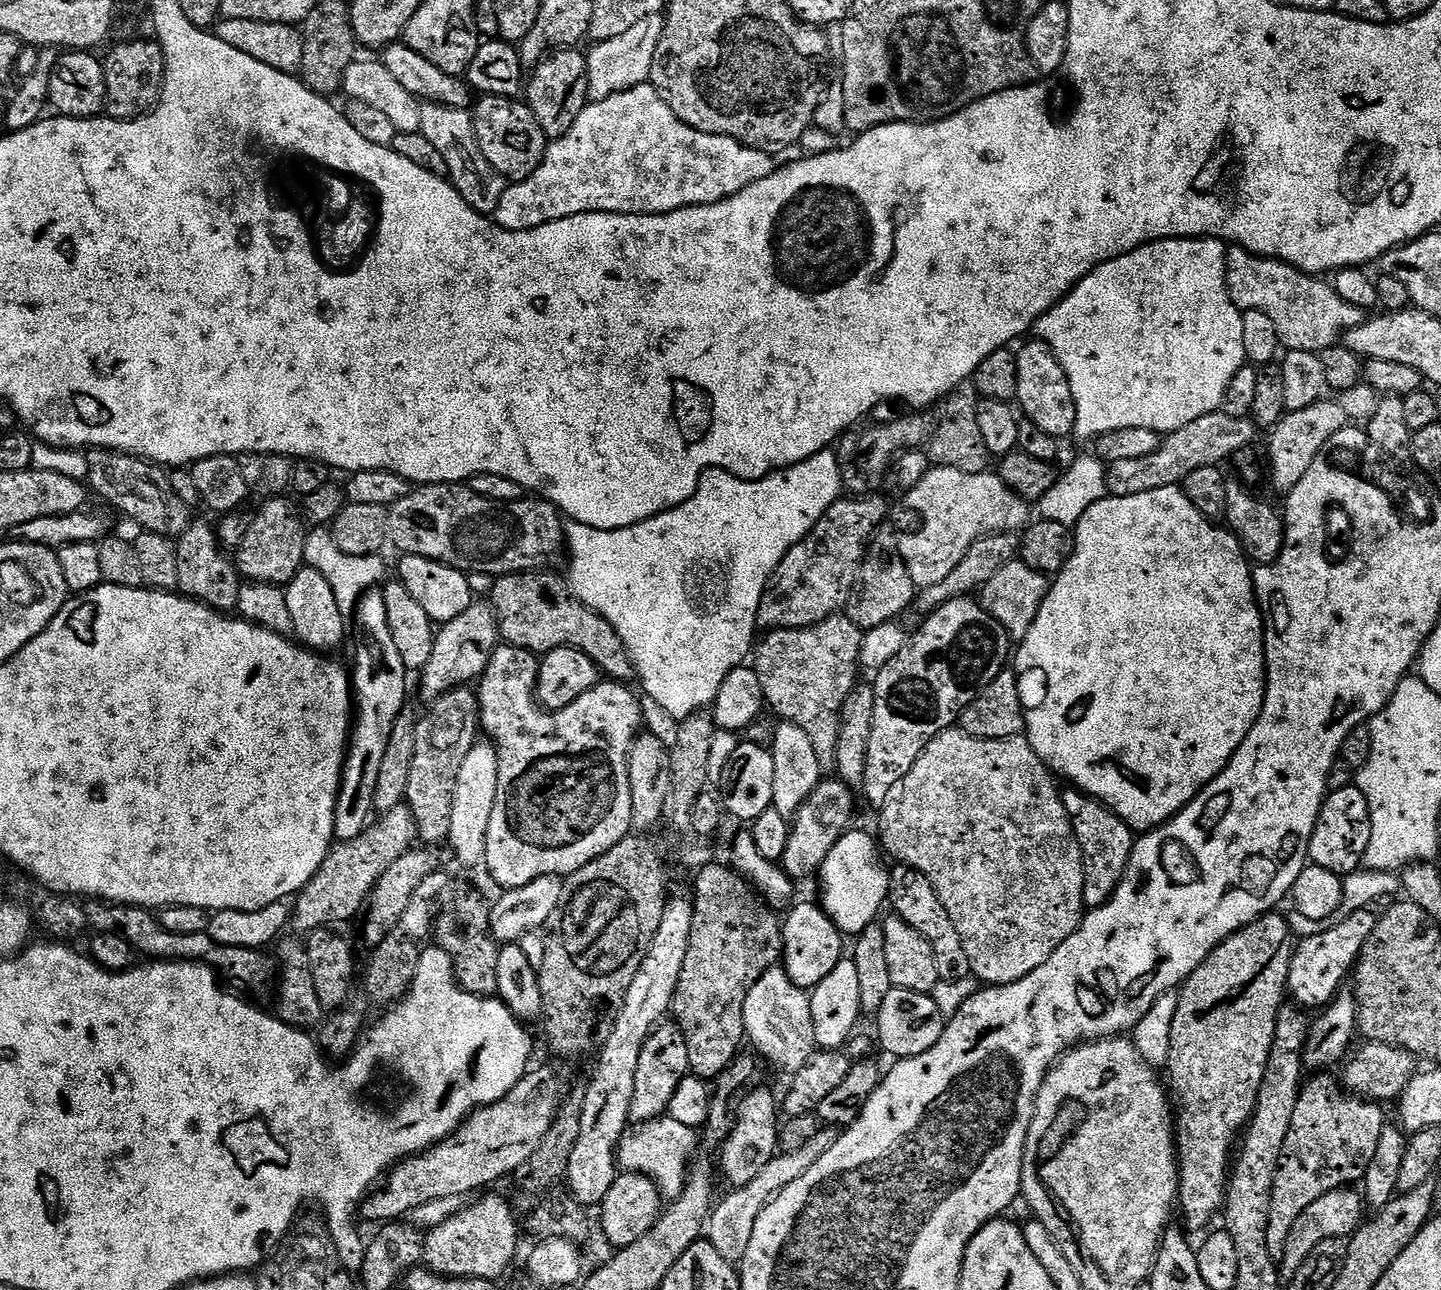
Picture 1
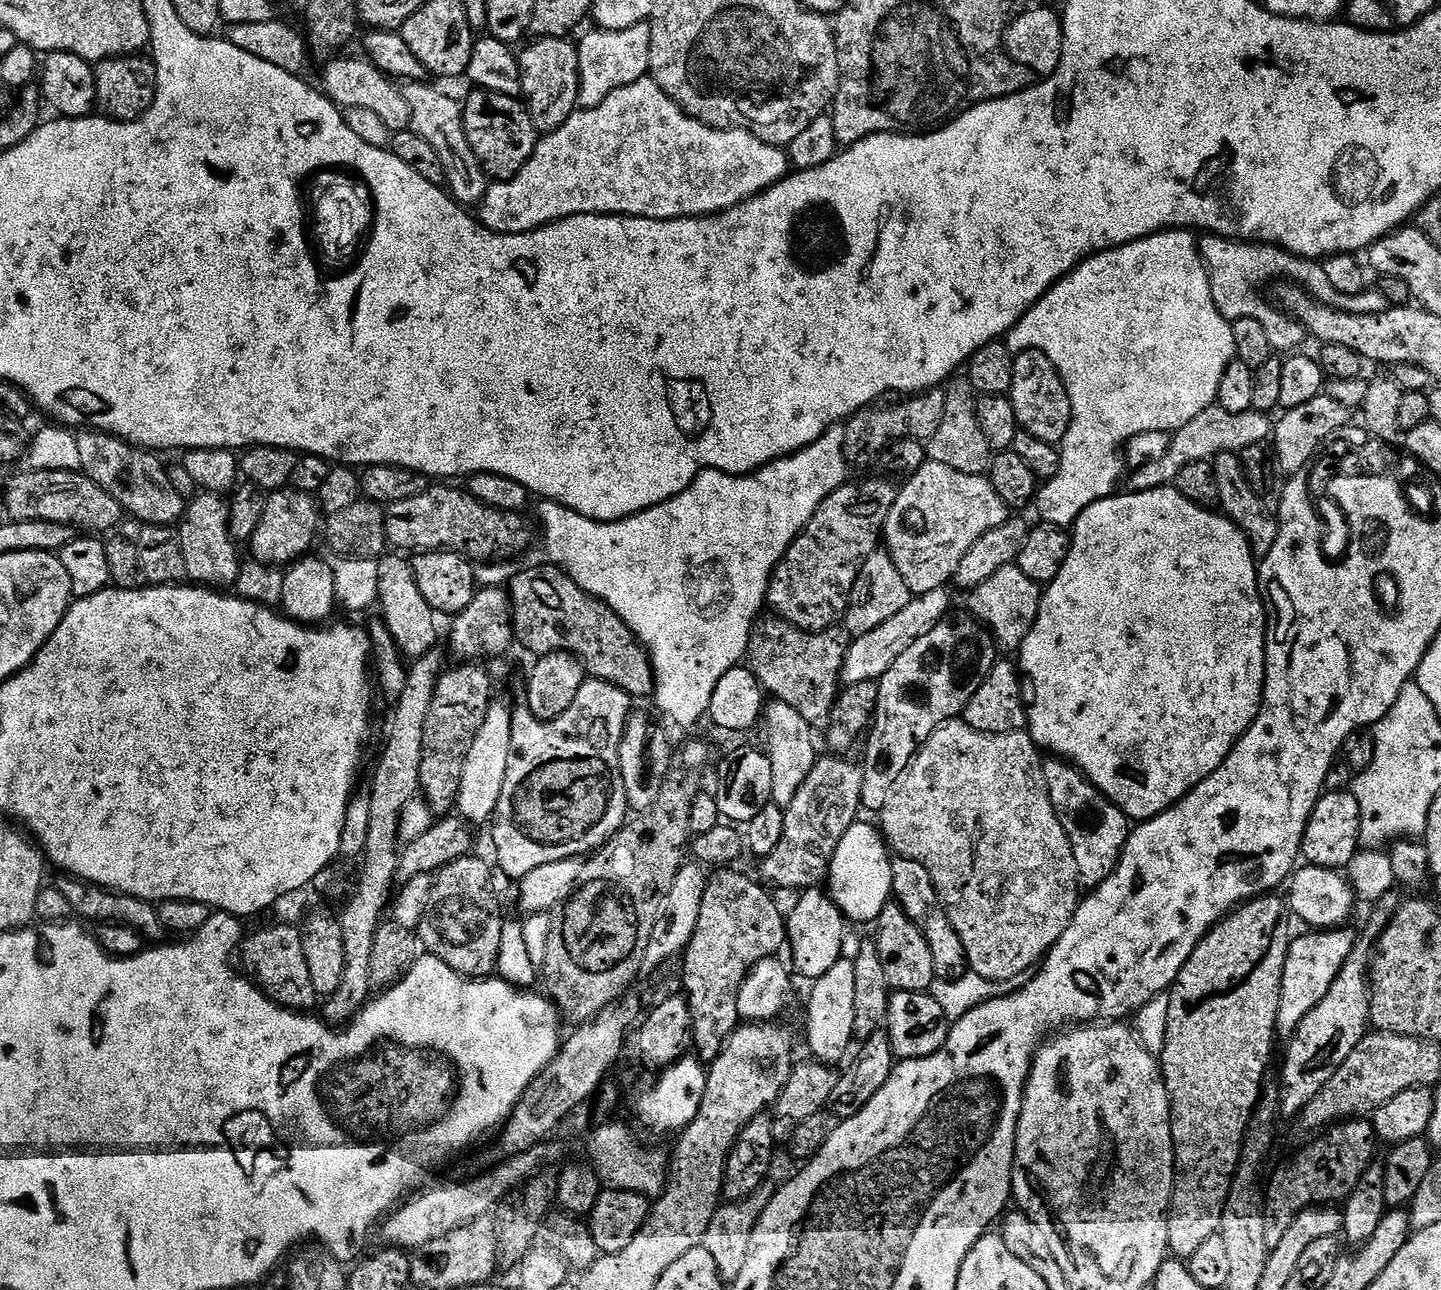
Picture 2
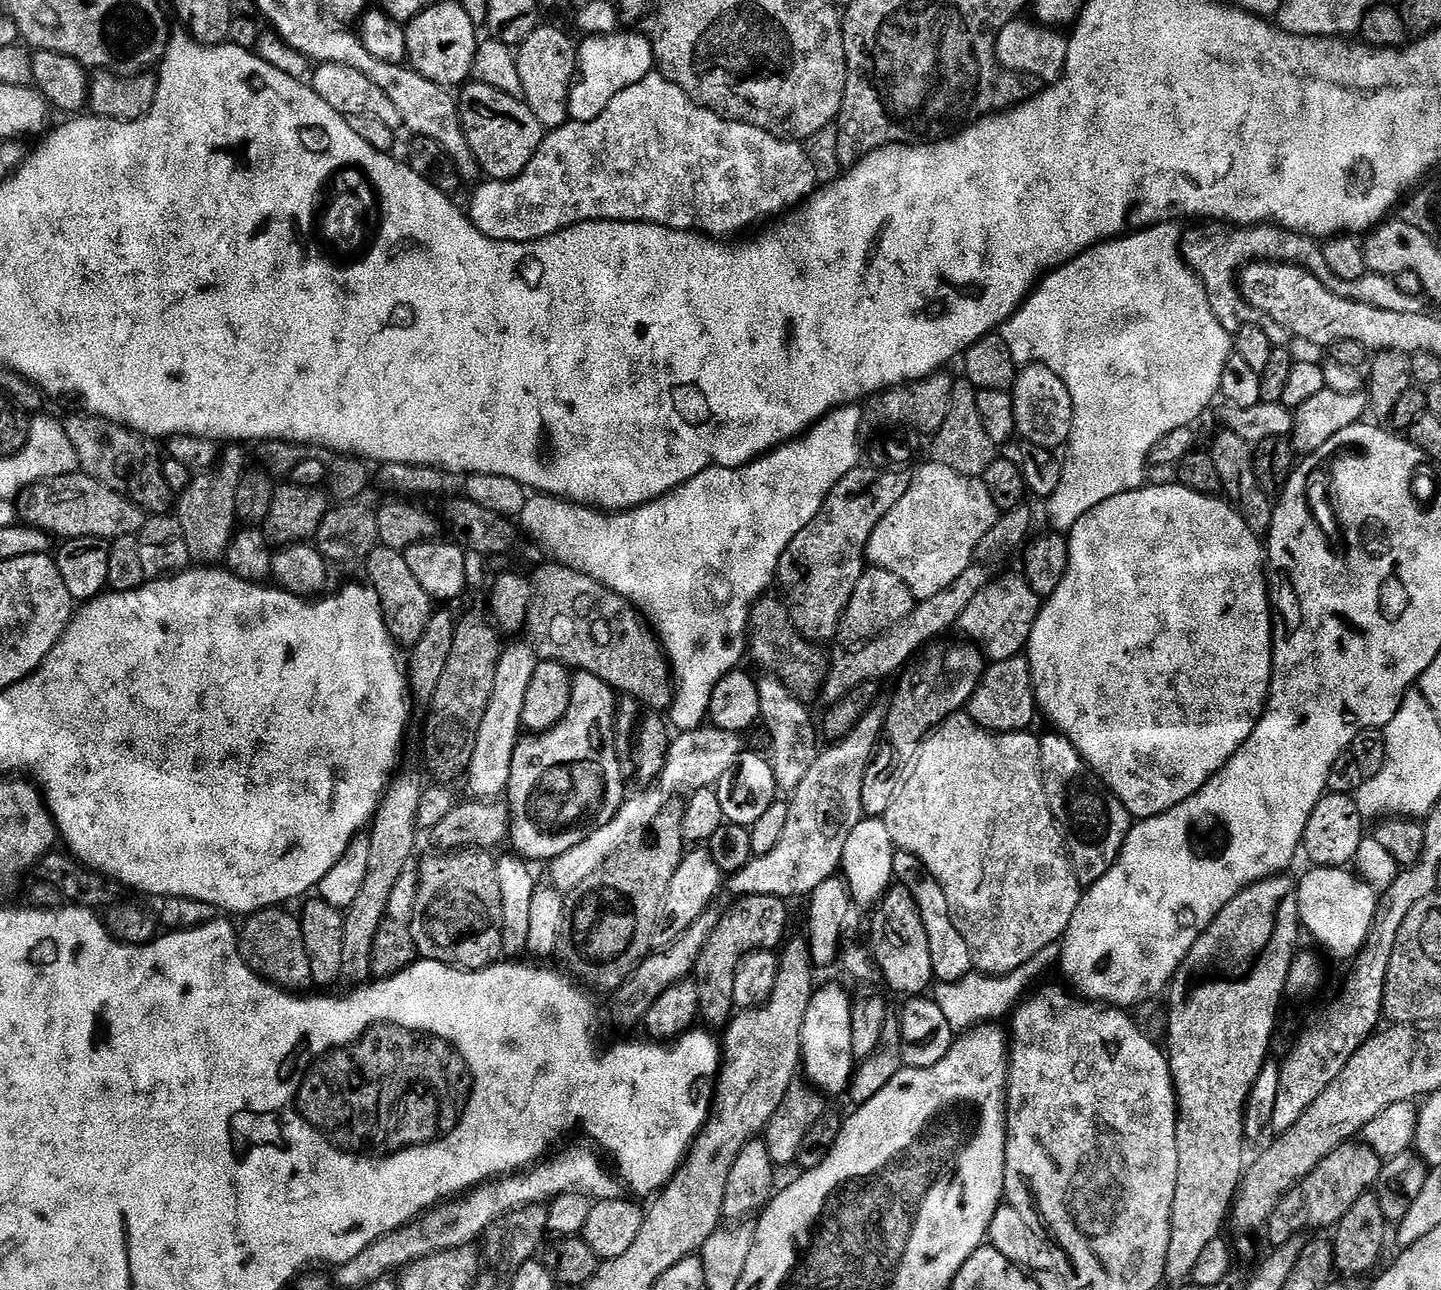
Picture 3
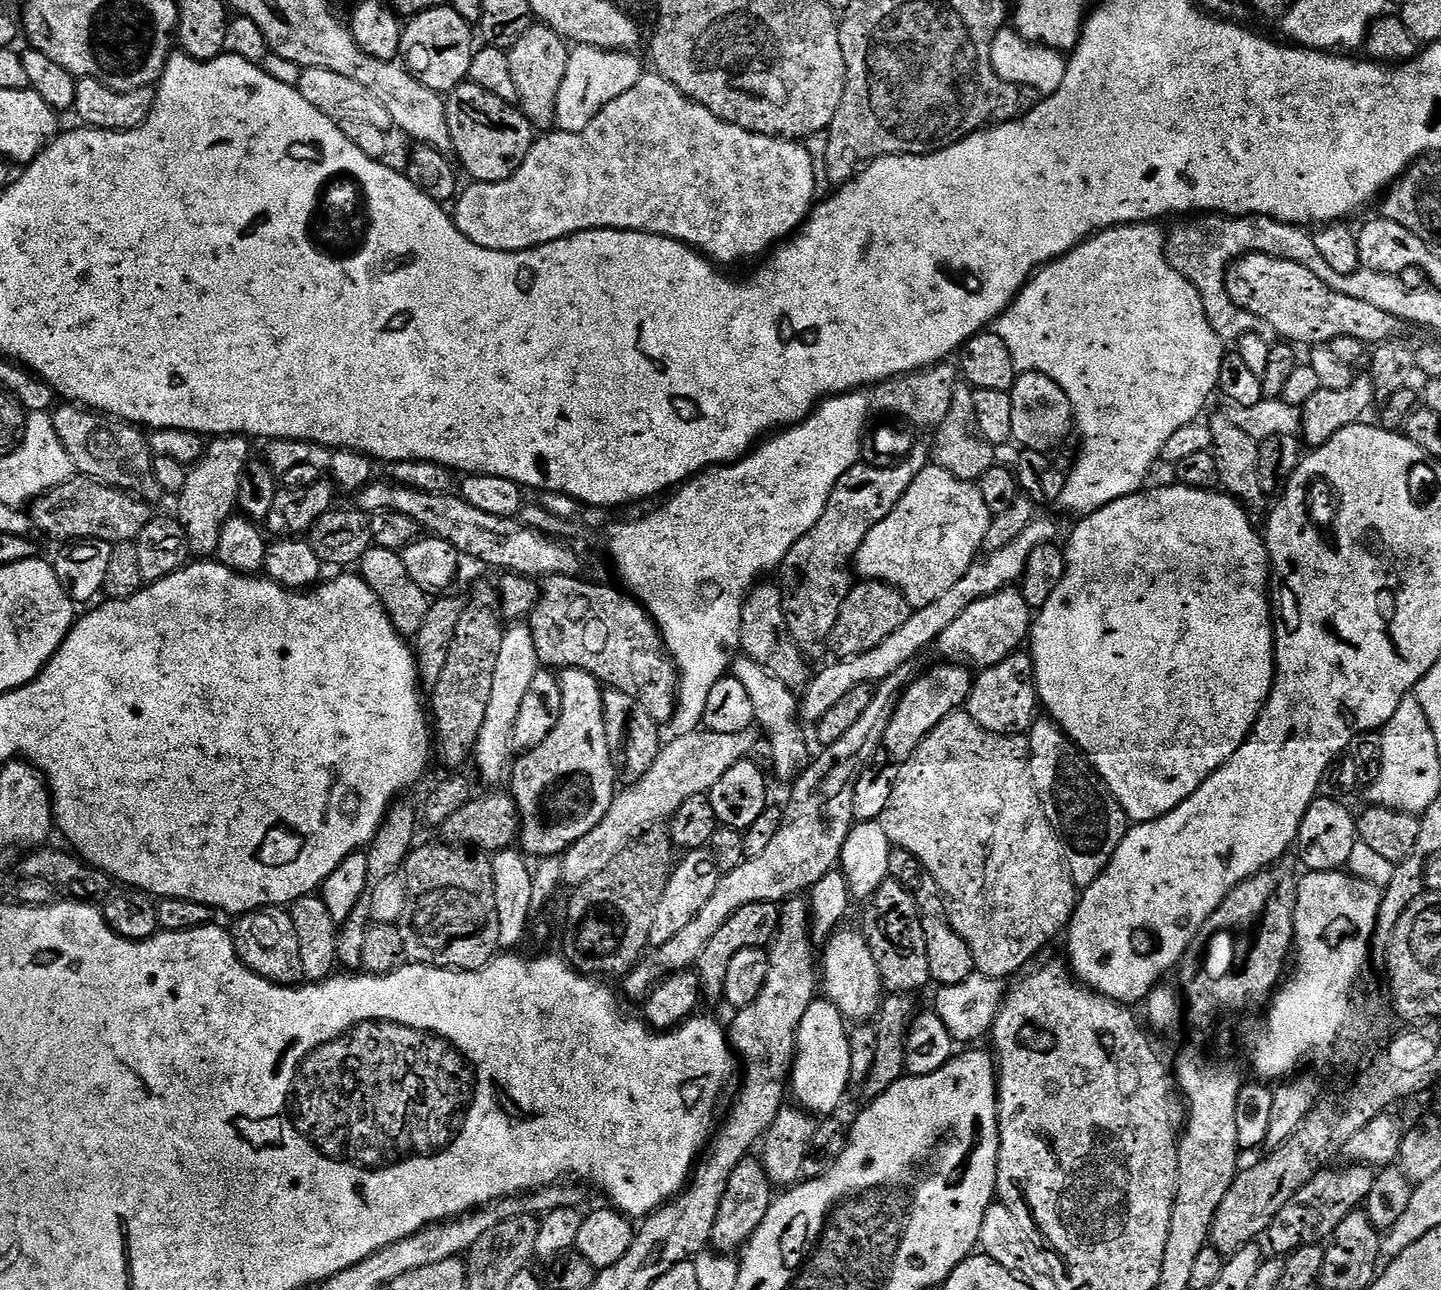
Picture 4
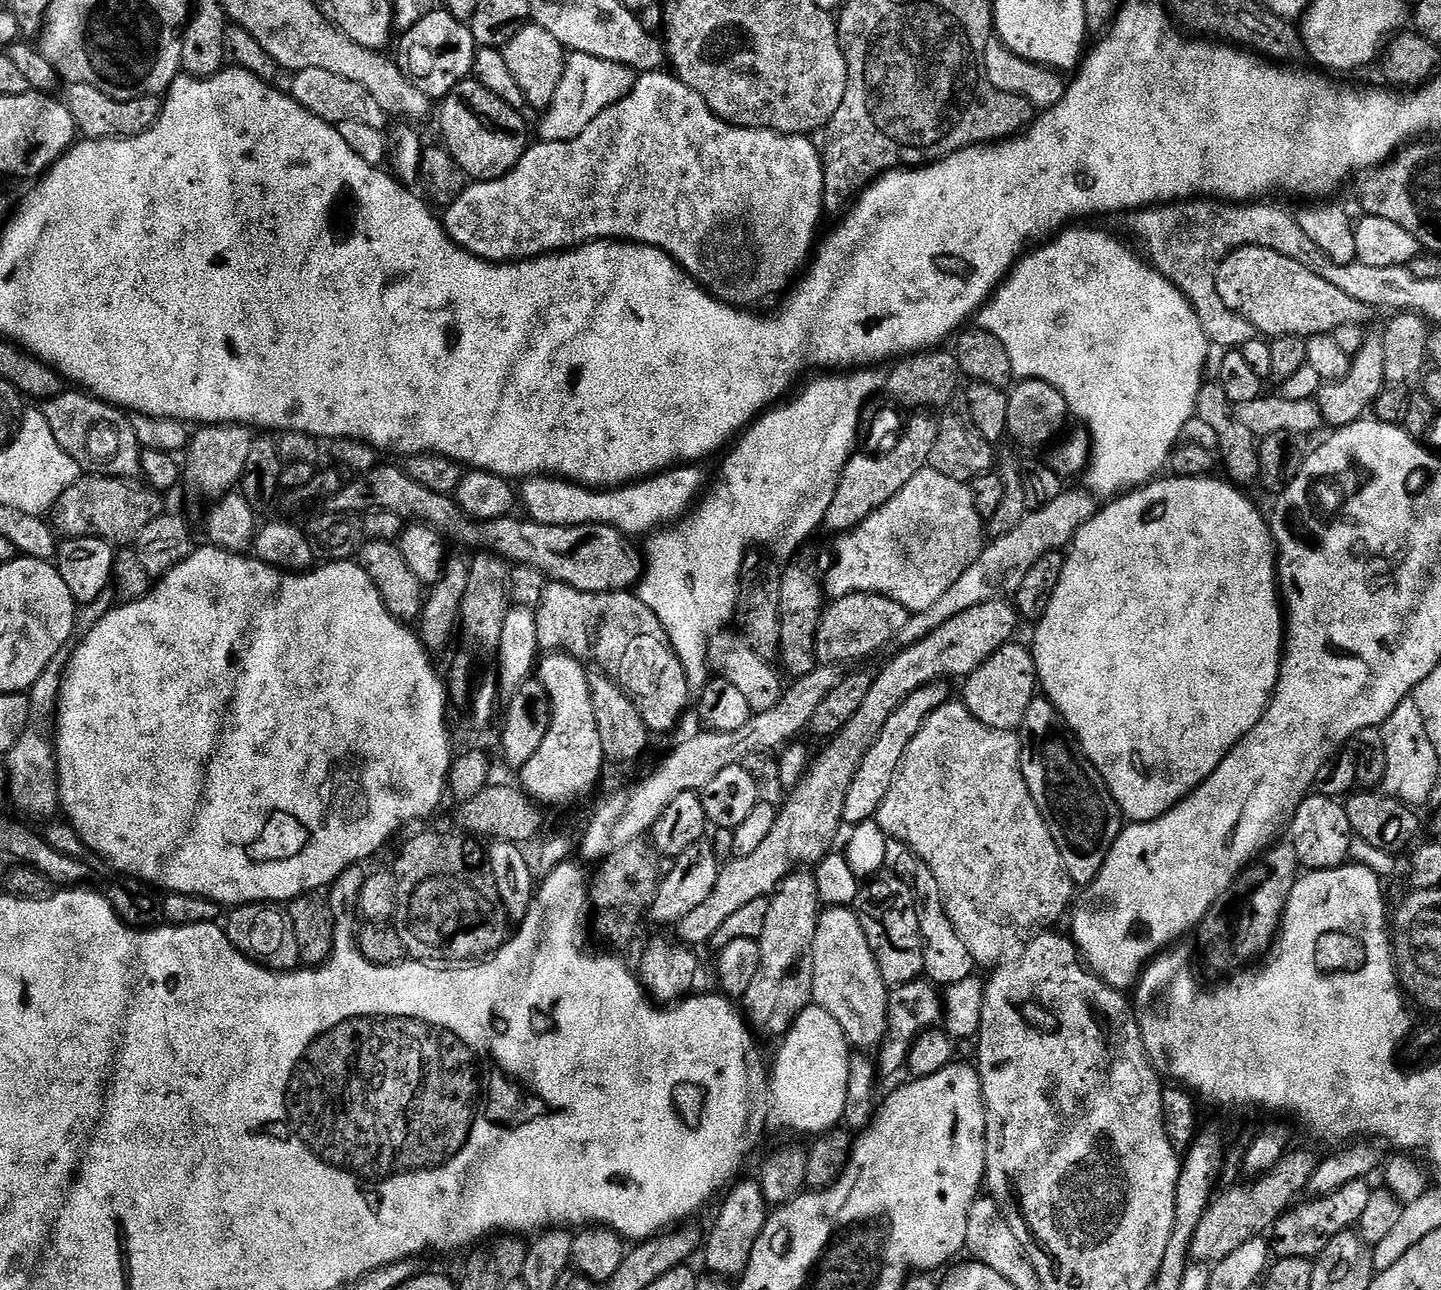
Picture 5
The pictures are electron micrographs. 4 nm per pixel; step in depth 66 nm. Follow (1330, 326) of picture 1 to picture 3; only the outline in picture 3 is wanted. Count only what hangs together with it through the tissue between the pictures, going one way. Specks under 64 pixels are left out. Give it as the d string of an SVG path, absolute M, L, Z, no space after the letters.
M1208 222L1203 226L1192 226L1192 229L1185 231L1182 236L1182 251L1184 261L1196 271L1200 281L1204 284L1206 294L1210 298L1210 310L1214 310L1214 318L1222 322L1222 326L1227 332L1236 333L1242 326L1253 324L1262 330L1266 330L1266 338L1274 346L1287 345L1290 340L1290 333L1274 318L1262 314L1262 310L1255 308L1247 298L1240 293L1238 283L1238 273L1247 268L1249 264L1257 262L1271 262L1273 264L1293 264L1299 268L1304 268L1330 294L1338 294L1338 298L1346 298L1354 302L1360 302L1366 306L1378 306L1378 310L1398 310L1399 312L1410 312L1414 308L1414 300L1406 294L1397 290L1393 279L1386 276L1369 274L1358 278L1358 282L1346 282L1338 278L1326 266L1326 258L1321 245L1315 239L1290 232L1285 228L1275 226L1225 226L1219 222Z

